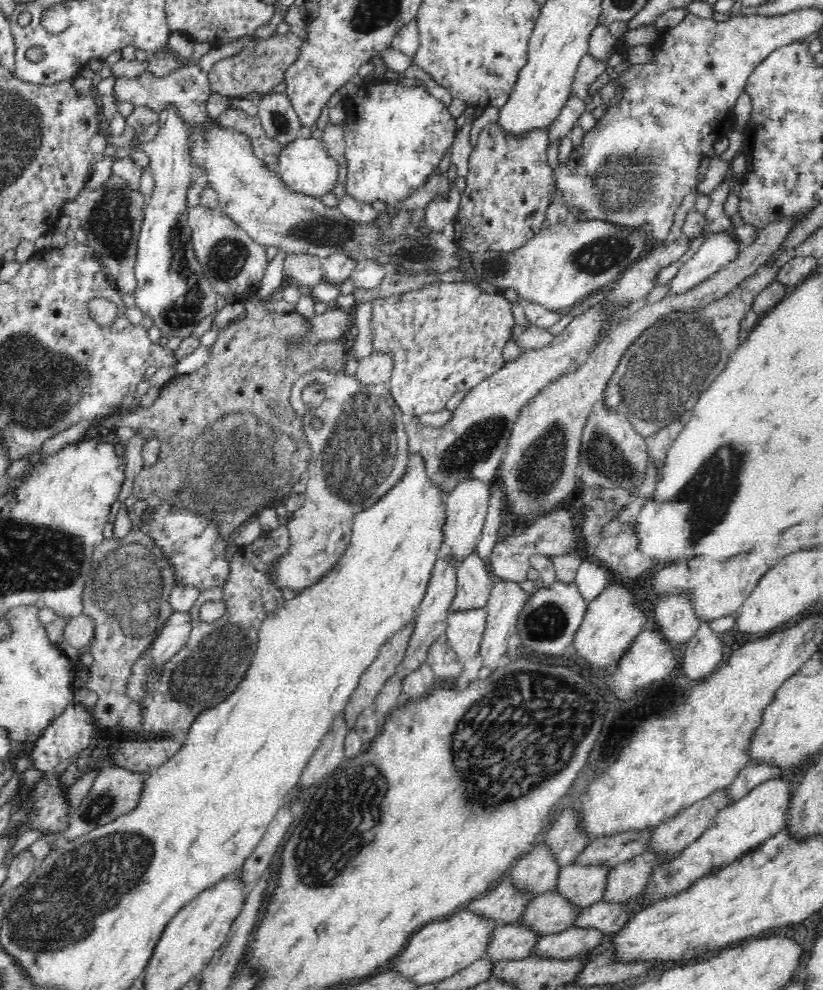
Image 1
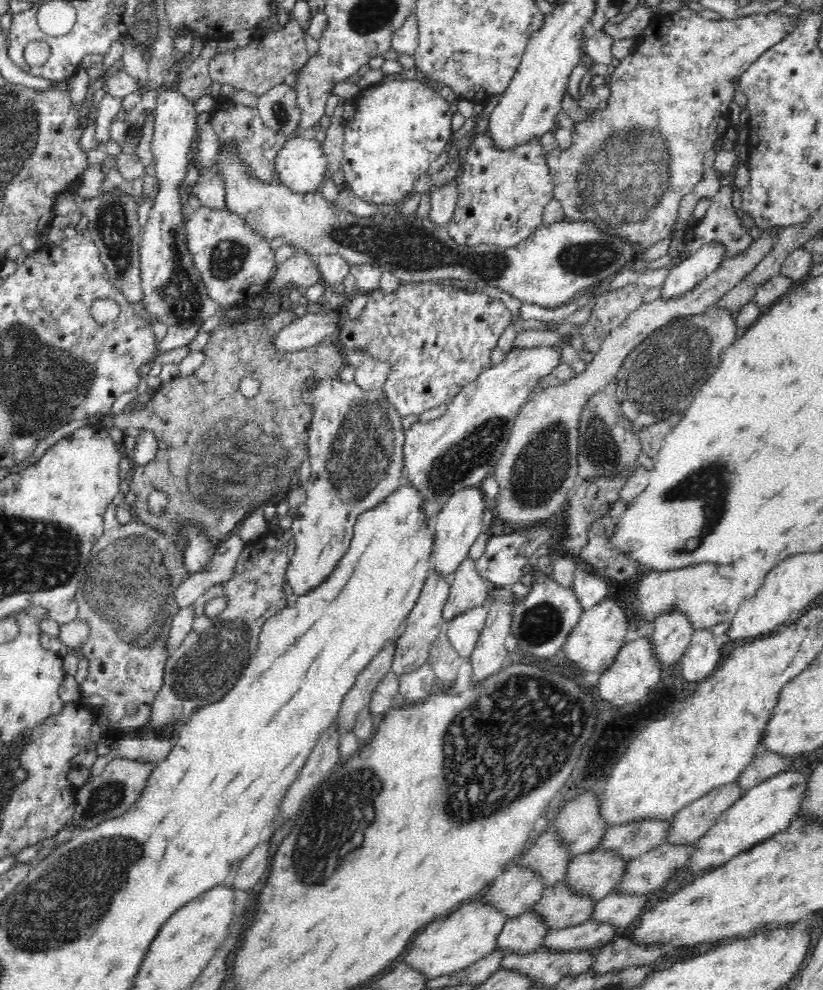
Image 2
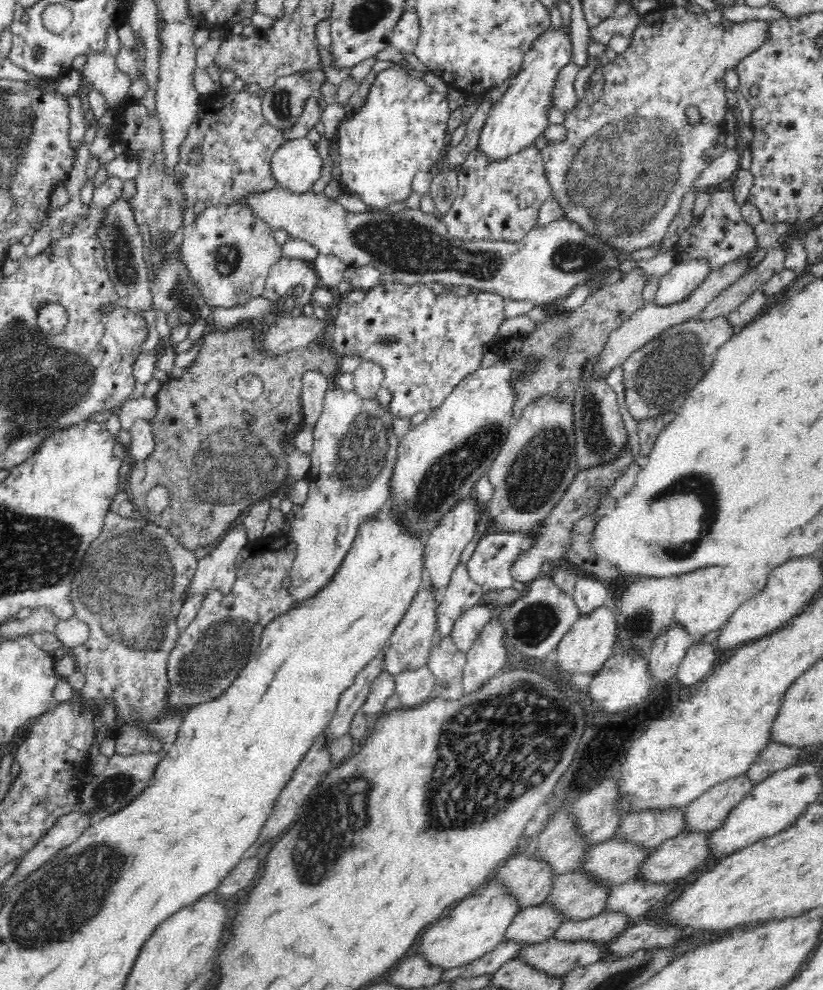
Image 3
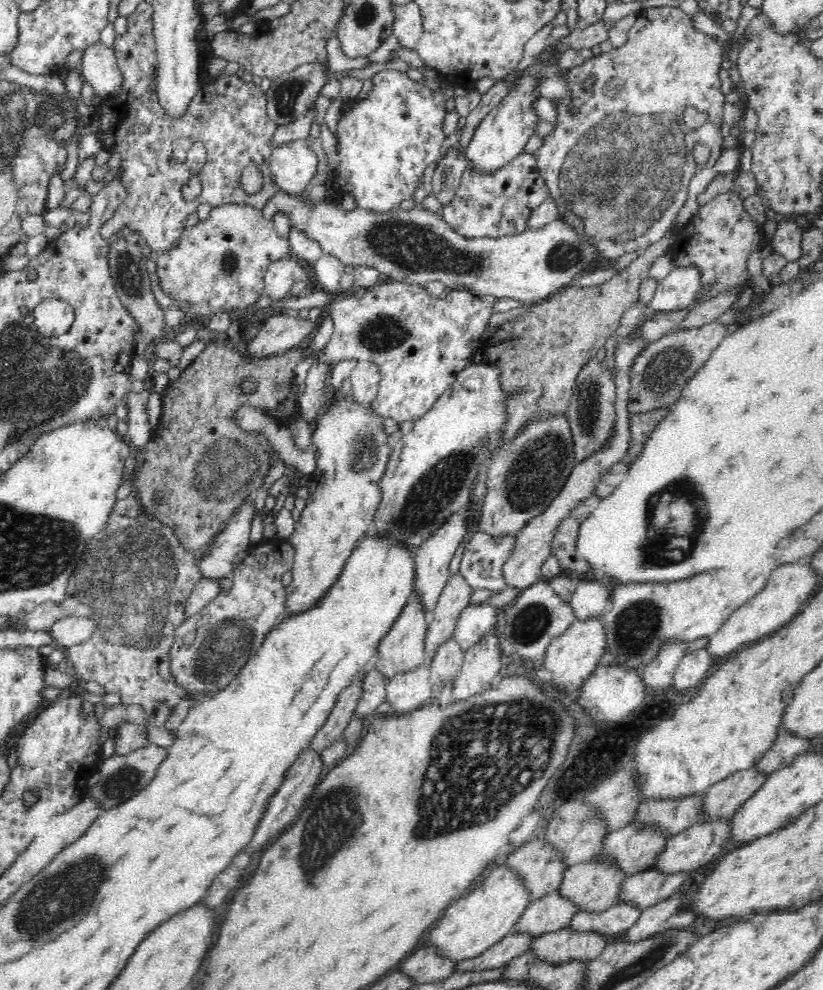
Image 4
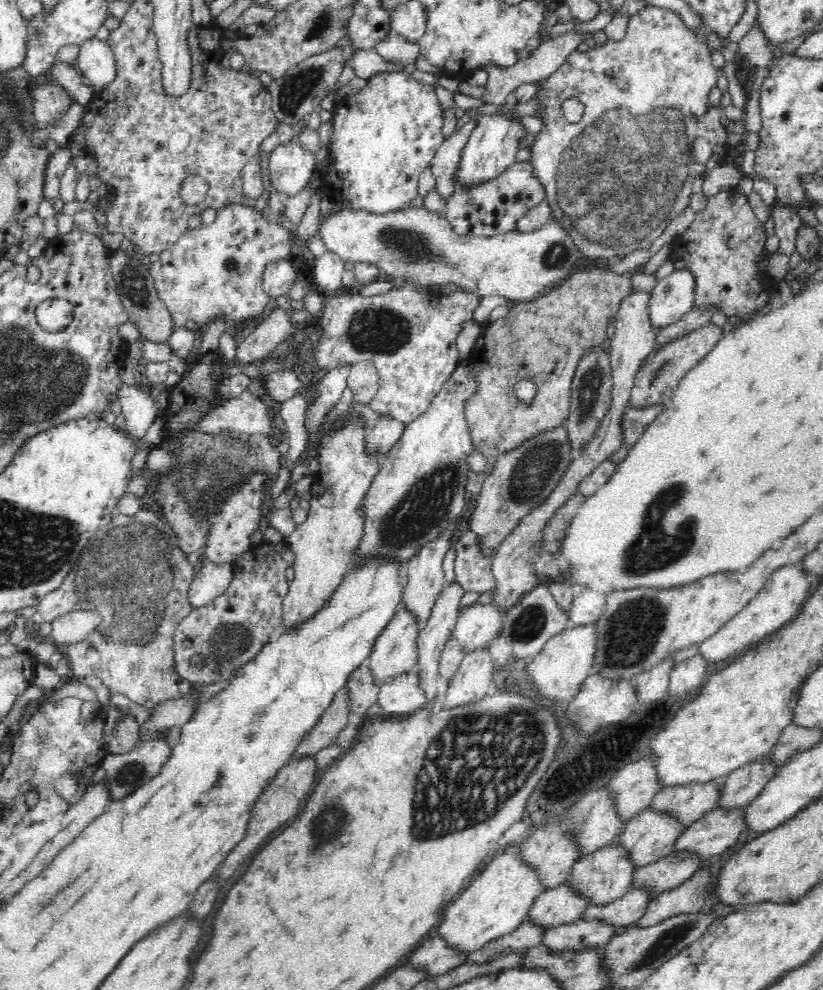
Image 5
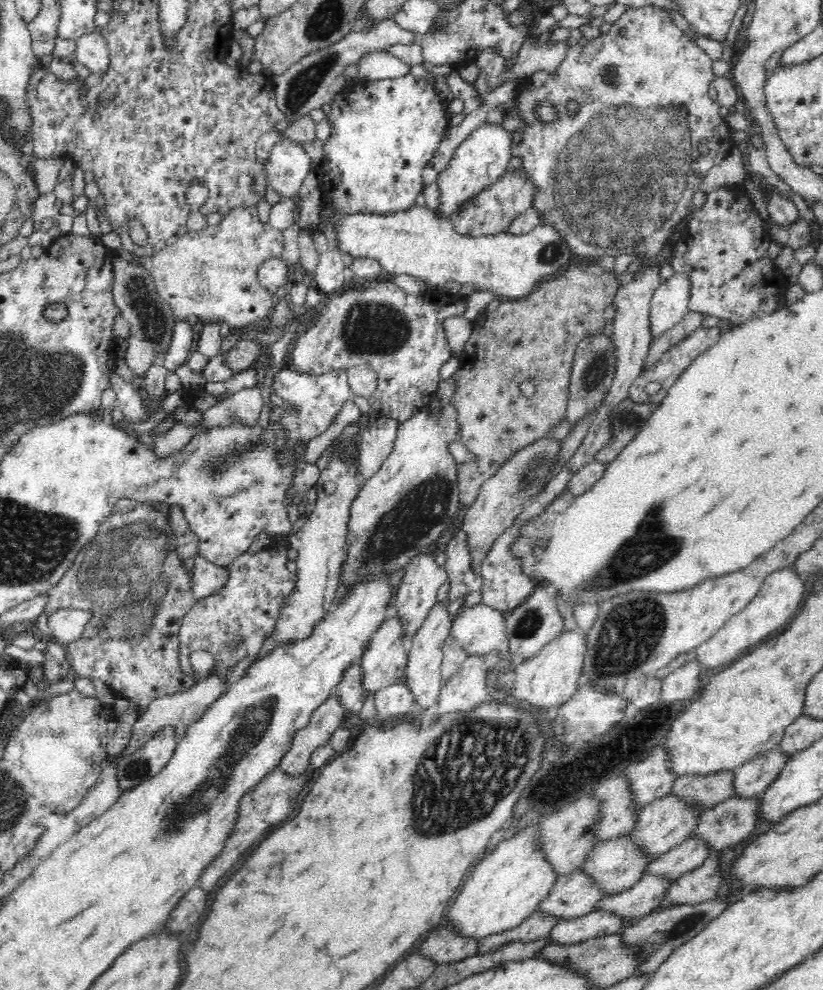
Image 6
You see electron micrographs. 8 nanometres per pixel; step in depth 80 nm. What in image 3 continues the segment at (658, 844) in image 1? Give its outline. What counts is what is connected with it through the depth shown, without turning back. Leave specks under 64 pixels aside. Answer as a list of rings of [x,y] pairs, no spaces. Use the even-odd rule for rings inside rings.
[[[744,773],[711,786],[700,798],[684,807],[685,830],[712,831],[721,828],[728,820],[728,814],[752,792],[755,785],[756,781]]]

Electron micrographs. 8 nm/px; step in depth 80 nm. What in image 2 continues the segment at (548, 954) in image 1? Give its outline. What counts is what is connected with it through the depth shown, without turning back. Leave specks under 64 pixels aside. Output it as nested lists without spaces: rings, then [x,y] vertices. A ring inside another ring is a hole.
[[[592,918],[580,925],[551,930],[543,946],[558,950],[596,950],[615,938],[620,929],[611,922],[597,922]]]

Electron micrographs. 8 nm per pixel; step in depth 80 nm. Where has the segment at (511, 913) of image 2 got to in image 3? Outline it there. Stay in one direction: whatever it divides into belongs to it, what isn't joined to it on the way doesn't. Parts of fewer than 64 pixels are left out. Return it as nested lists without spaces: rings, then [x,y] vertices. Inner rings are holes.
[[[519,852],[505,861],[505,866],[502,866],[497,874],[508,885],[508,890],[521,900],[522,909],[528,908],[528,906],[538,906],[549,898],[550,890],[552,890],[557,876],[556,869],[546,859],[534,857],[534,854],[528,852],[525,854]]]

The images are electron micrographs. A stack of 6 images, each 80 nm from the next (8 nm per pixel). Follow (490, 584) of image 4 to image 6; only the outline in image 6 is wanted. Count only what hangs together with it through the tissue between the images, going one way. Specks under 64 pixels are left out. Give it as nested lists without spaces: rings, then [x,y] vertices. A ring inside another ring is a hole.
[[[458,530],[452,534],[450,542],[446,544],[444,556],[446,562],[443,569],[448,577],[448,602],[454,602],[469,592],[478,591],[481,587],[481,578],[469,567],[470,553],[464,532]]]

